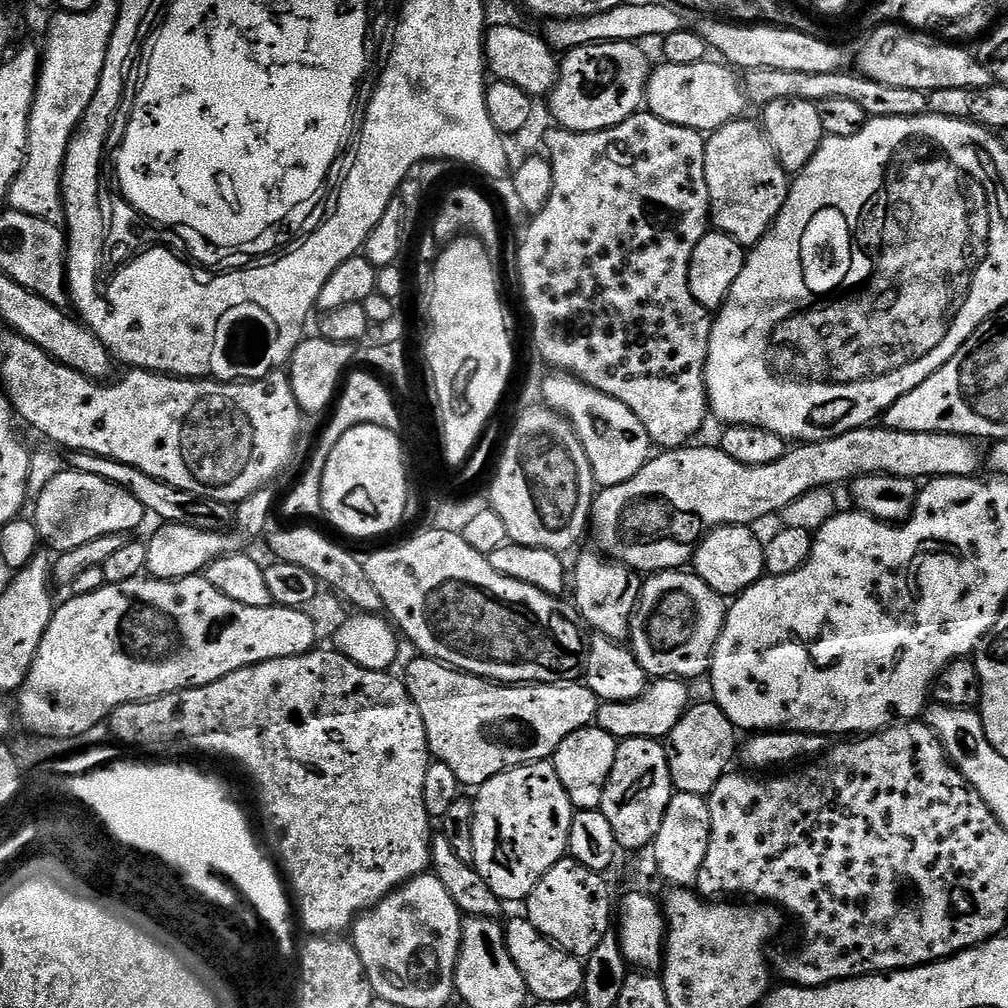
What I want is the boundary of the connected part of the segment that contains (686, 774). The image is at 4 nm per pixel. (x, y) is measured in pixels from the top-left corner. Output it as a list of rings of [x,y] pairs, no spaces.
[[[715,702],[693,703],[682,714],[678,726],[670,730],[666,738],[668,765],[673,789],[686,794],[698,794],[707,798],[721,778],[733,767],[732,759],[737,759],[736,725],[726,718],[726,714]]]

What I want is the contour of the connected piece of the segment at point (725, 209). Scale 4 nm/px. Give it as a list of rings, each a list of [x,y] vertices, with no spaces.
[[[748,119],[732,120],[726,126],[711,133],[704,146],[704,161],[706,162],[710,220],[715,231],[725,232],[739,244],[754,246],[767,234],[772,223],[778,218],[778,214],[788,197],[790,176],[789,173],[782,170],[782,166],[776,161],[776,156],[770,150],[759,123],[755,119]]]

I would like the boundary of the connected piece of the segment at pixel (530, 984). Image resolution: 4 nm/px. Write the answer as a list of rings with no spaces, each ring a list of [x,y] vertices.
[[[526,918],[507,921],[504,924],[504,941],[522,982],[526,982],[529,997],[533,1001],[566,1002],[575,1000],[584,990],[584,966],[579,956],[571,956],[558,945],[547,940]]]

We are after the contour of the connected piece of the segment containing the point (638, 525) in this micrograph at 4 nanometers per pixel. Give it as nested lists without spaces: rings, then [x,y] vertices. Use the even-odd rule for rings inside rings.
[[[869,426],[867,428],[855,428],[841,436],[834,438],[826,438],[819,440],[813,444],[797,443],[795,446],[789,447],[782,458],[778,458],[778,462],[770,462],[770,466],[746,466],[742,462],[734,462],[734,458],[730,458],[730,454],[726,454],[719,446],[712,448],[692,448],[696,446],[685,446],[683,448],[673,448],[671,450],[661,451],[659,454],[653,455],[648,463],[642,466],[642,470],[638,470],[638,474],[634,474],[634,478],[630,478],[626,482],[622,482],[618,486],[610,486],[603,489],[592,501],[592,519],[591,527],[596,528],[596,540],[599,551],[607,554],[611,559],[620,561],[627,568],[631,568],[634,572],[641,574],[655,574],[658,572],[675,572],[683,569],[685,566],[693,563],[696,554],[696,545],[712,531],[713,528],[725,528],[728,524],[739,524],[741,526],[755,525],[755,520],[764,520],[768,515],[779,514],[786,506],[790,506],[790,502],[794,502],[798,498],[802,498],[802,494],[806,494],[815,488],[832,488],[836,484],[847,485],[849,482],[857,480],[859,476],[894,476],[901,482],[927,482],[929,480],[938,480],[941,476],[949,476],[950,478],[962,478],[963,476],[972,478],[977,475],[976,472],[982,468],[982,452],[976,449],[977,441],[975,439],[959,436],[953,432],[902,432],[894,430],[887,426]]]

